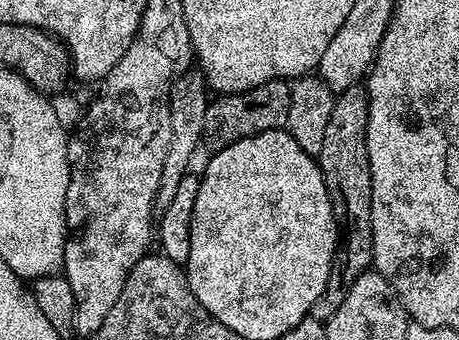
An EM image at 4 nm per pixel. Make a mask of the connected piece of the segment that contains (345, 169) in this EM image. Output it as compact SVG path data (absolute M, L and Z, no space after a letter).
M361 85L350 86L334 99L332 117L324 132L324 148L316 155L318 167L322 170L324 184L332 204L334 219L339 228L338 247L328 272L328 284L316 300L312 314L319 322L326 323L340 308L344 296L356 276L371 269L374 260L374 241L372 240L372 180L370 179L370 157L366 147L366 125L368 124L369 97Z

